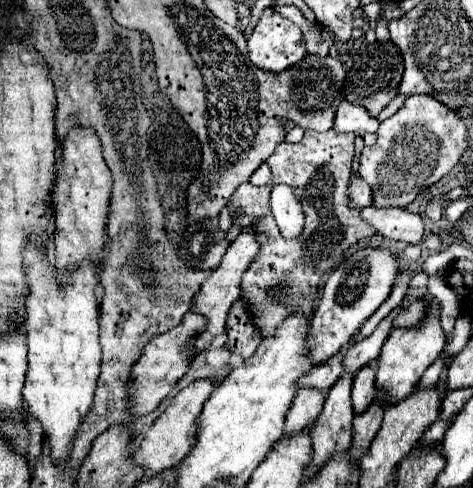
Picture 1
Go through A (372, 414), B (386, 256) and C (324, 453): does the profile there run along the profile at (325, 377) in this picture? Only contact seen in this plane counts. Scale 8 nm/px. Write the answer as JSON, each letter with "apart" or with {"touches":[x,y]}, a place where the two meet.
{"A":"apart","B":{"touches":[329,358]},"C":{"touches":[335,382]}}

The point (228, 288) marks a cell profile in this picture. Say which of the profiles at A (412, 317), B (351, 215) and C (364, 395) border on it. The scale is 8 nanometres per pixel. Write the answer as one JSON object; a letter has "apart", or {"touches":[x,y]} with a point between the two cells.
{"A":"apart","B":{"touches":[249,266]},"C":"apart"}

